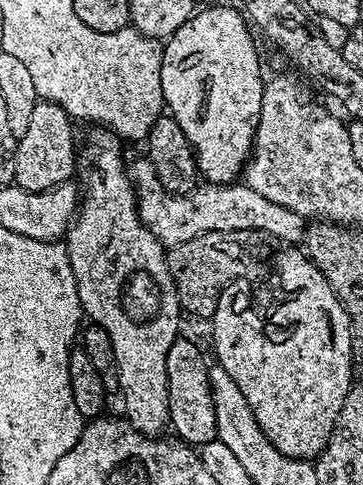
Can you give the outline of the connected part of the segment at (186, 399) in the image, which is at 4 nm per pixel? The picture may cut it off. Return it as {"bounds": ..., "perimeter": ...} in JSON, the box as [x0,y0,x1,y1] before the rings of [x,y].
{"bounds":[168,338,218,446],"perimeter":[[[186,338],[172,342],[172,350],[168,350],[168,410],[169,427],[172,432],[174,428],[173,435],[183,444],[201,446],[218,438],[216,410],[210,393],[208,360],[205,360],[201,350]]]}

